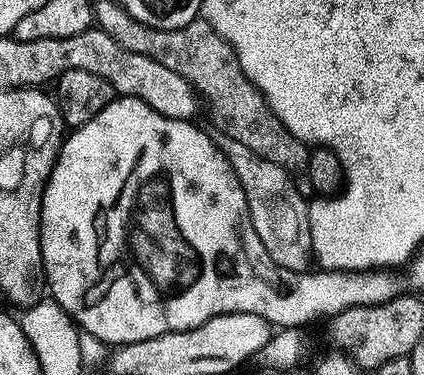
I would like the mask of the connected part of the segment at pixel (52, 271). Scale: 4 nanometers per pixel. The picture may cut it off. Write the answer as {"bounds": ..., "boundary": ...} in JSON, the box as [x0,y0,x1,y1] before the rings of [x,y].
{"bounds":[39,95,397,346],"boundary":[[[116,95],[114,100],[109,102],[109,106],[105,106],[105,110],[101,110],[101,114],[97,114],[97,118],[89,118],[89,122],[85,122],[85,126],[74,129],[64,139],[62,146],[59,148],[59,157],[55,160],[55,165],[51,171],[51,177],[47,179],[47,185],[43,191],[43,209],[41,210],[41,222],[39,223],[39,241],[41,242],[41,254],[43,255],[43,275],[45,277],[46,287],[49,289],[50,299],[55,300],[61,307],[71,315],[71,319],[82,331],[93,334],[99,340],[102,340],[107,346],[122,346],[132,344],[133,342],[141,342],[149,338],[157,338],[166,332],[184,332],[190,328],[201,326],[205,322],[209,322],[209,318],[217,318],[225,314],[257,314],[261,318],[265,318],[276,329],[280,328],[298,328],[302,329],[303,324],[311,324],[314,320],[330,318],[336,316],[338,312],[344,312],[350,308],[357,306],[369,306],[370,304],[380,304],[386,300],[392,300],[397,294],[395,288],[395,280],[390,271],[387,270],[360,270],[357,272],[329,272],[326,270],[308,270],[305,272],[294,272],[285,266],[277,266],[277,262],[273,262],[273,258],[269,258],[269,250],[265,250],[265,246],[261,242],[261,238],[257,238],[257,230],[253,230],[253,222],[249,214],[249,206],[245,198],[245,190],[241,190],[241,182],[237,182],[237,174],[233,174],[233,170],[229,166],[229,162],[225,158],[223,151],[216,146],[210,138],[210,135],[195,125],[191,120],[174,120],[165,114],[161,114],[157,110],[153,110],[153,106],[149,106],[144,100],[138,100],[135,96]]]}

